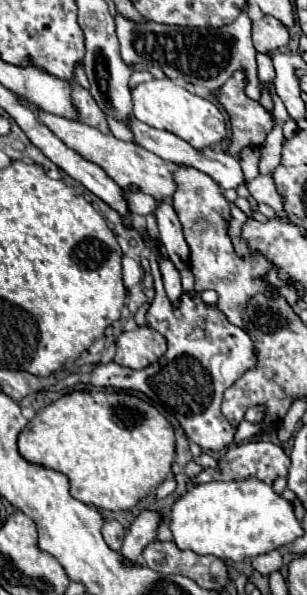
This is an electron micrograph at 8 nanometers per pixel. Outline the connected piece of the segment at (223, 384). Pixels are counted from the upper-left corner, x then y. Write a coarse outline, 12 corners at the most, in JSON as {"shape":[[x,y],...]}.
{"shape":[[157,265],[149,327],[167,353],[99,363],[91,385],[145,393],[205,451],[231,445],[221,397],[257,365],[253,341]]}

